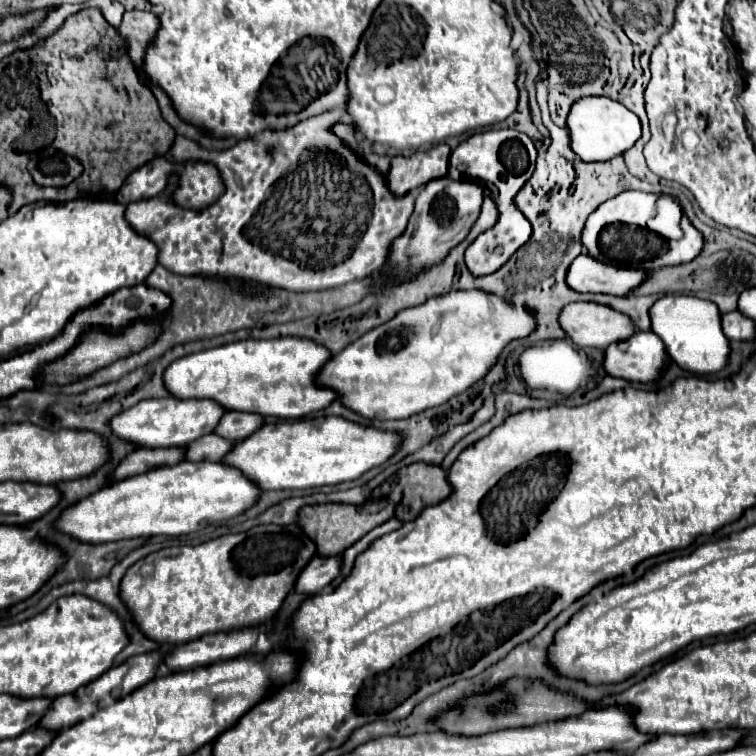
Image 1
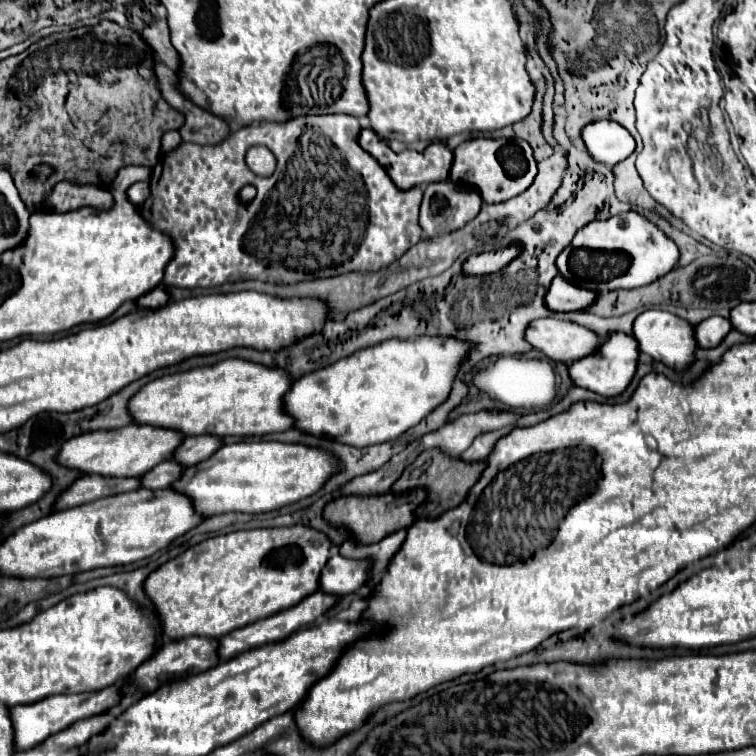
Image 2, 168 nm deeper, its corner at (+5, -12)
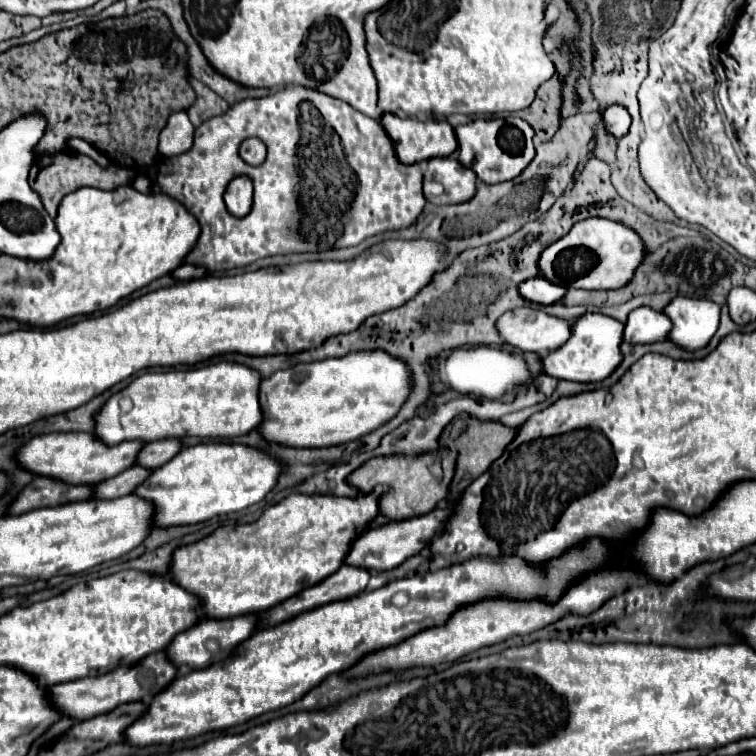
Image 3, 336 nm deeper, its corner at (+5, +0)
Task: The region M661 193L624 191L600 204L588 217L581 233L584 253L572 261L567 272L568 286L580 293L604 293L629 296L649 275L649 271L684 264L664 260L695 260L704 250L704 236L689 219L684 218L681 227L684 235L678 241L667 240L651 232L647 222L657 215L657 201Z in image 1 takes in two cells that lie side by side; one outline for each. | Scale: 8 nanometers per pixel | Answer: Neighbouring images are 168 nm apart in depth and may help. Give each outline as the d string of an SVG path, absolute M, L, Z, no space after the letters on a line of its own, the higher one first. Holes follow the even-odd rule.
M630 190L600 204L600 207L590 214L582 230L581 244L584 245L584 252L592 256L592 259L600 260L600 263L646 271L684 264L664 260L695 260L704 250L704 236L689 219L683 219L681 227L684 235L678 241L667 240L647 227L647 222L657 215L659 197L661 193Z
M587 253L572 261L567 272L568 286L580 293L629 296L648 277L649 271L600 263Z

